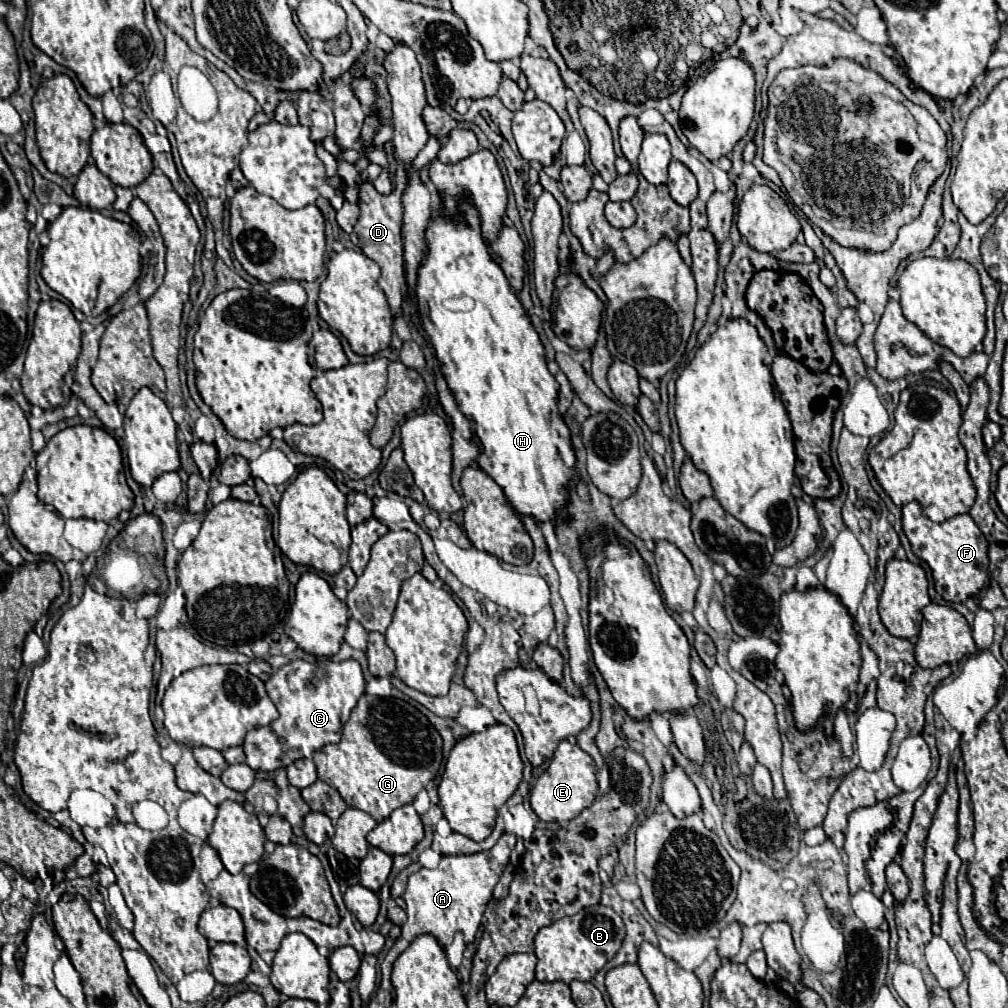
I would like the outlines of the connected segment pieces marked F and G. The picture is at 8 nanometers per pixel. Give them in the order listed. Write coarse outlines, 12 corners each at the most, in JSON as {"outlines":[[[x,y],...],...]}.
{"outlines":[[[970,515],[902,527],[936,593],[964,603],[988,581],[988,541]],[[362,695],[318,779],[378,823],[436,777],[442,739]]]}

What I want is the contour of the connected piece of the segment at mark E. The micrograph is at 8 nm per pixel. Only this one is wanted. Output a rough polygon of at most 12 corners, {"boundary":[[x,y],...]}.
{"boundary":[[560,741],[530,805],[570,821],[598,795],[594,759]]}

